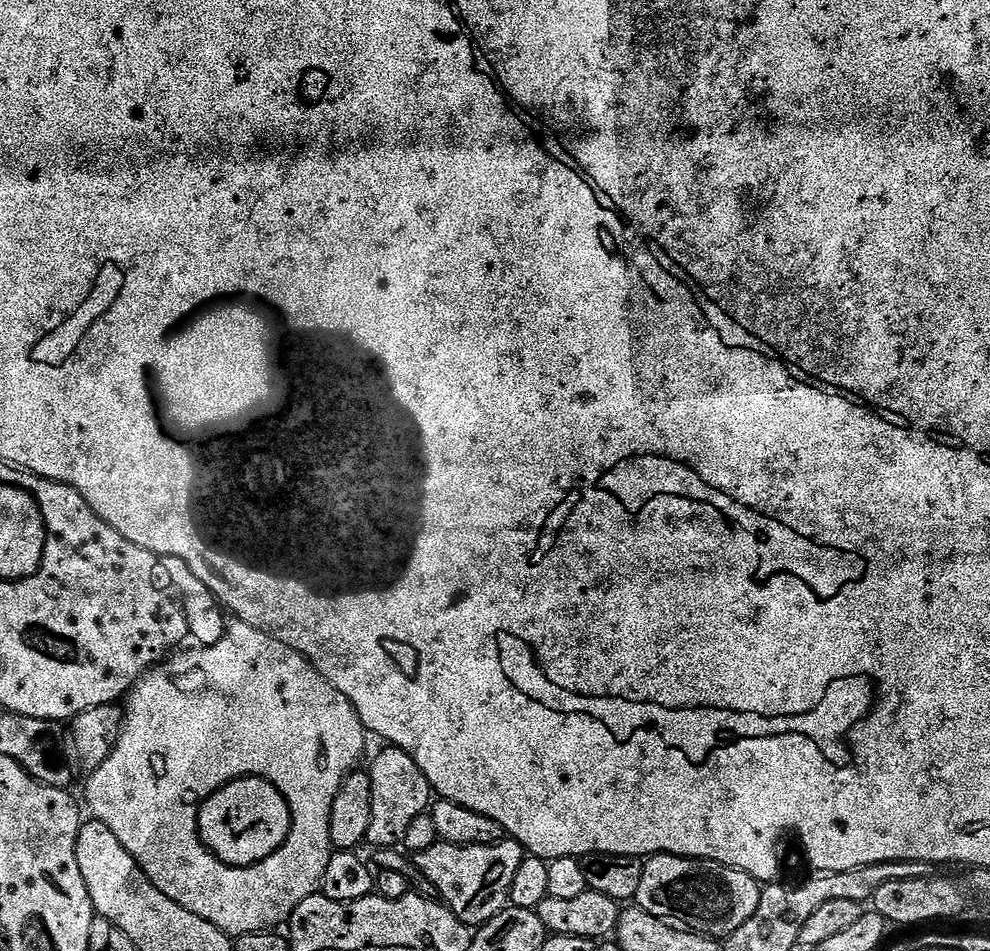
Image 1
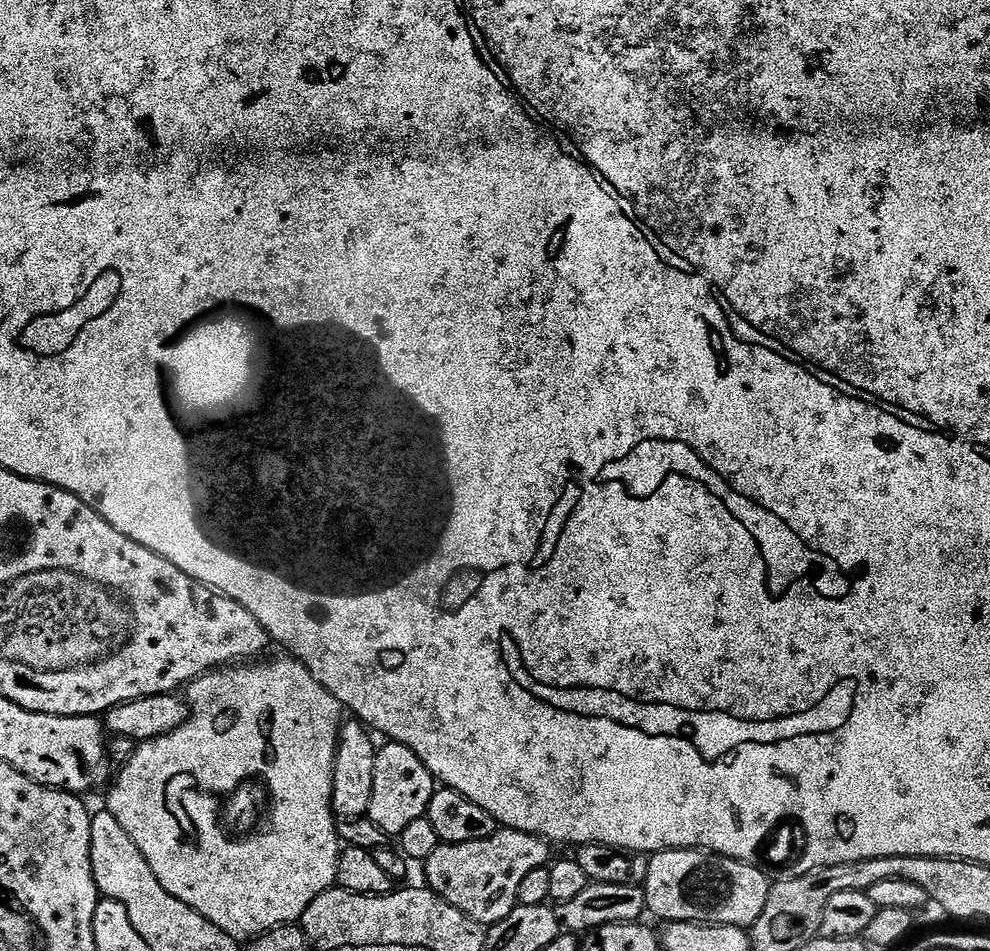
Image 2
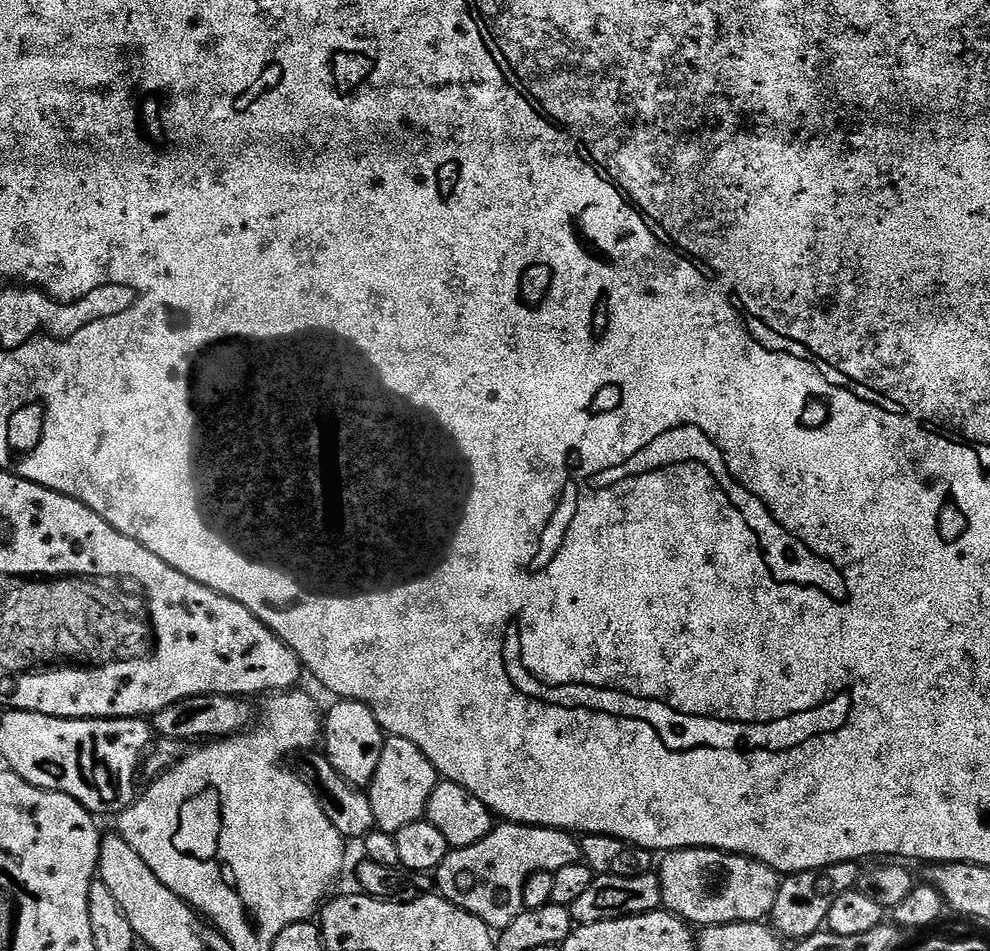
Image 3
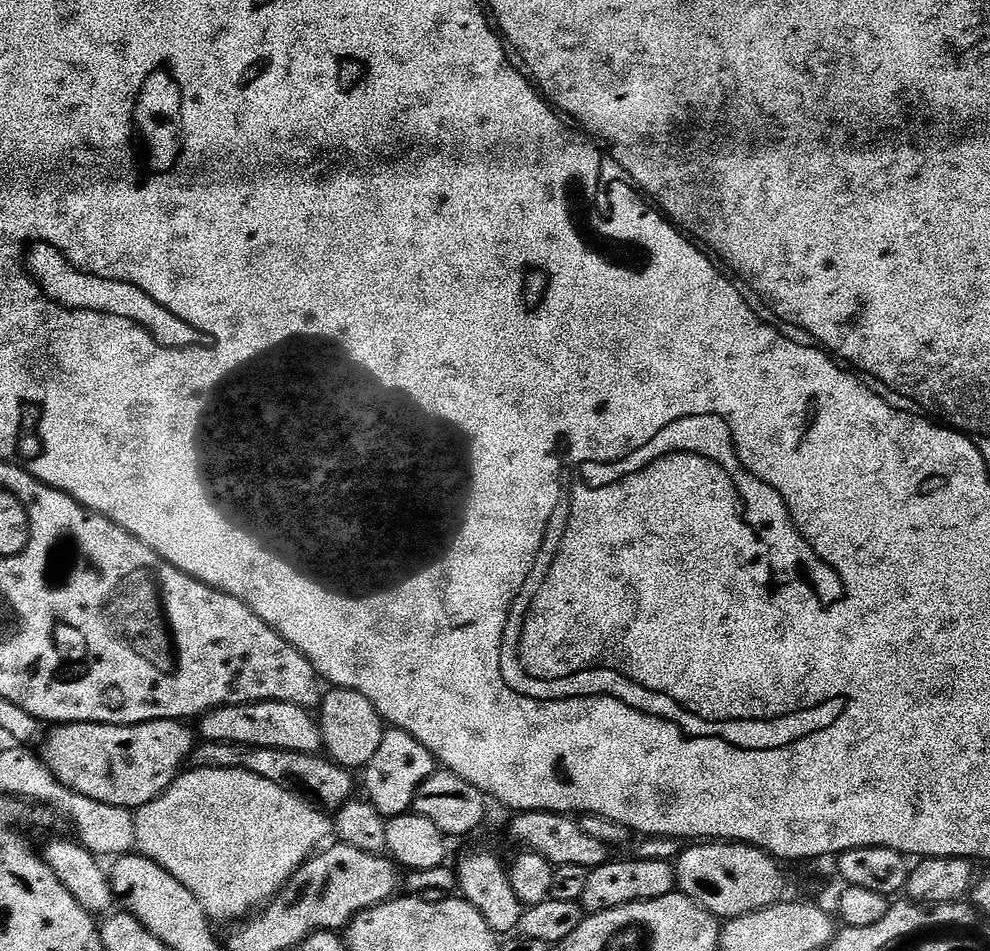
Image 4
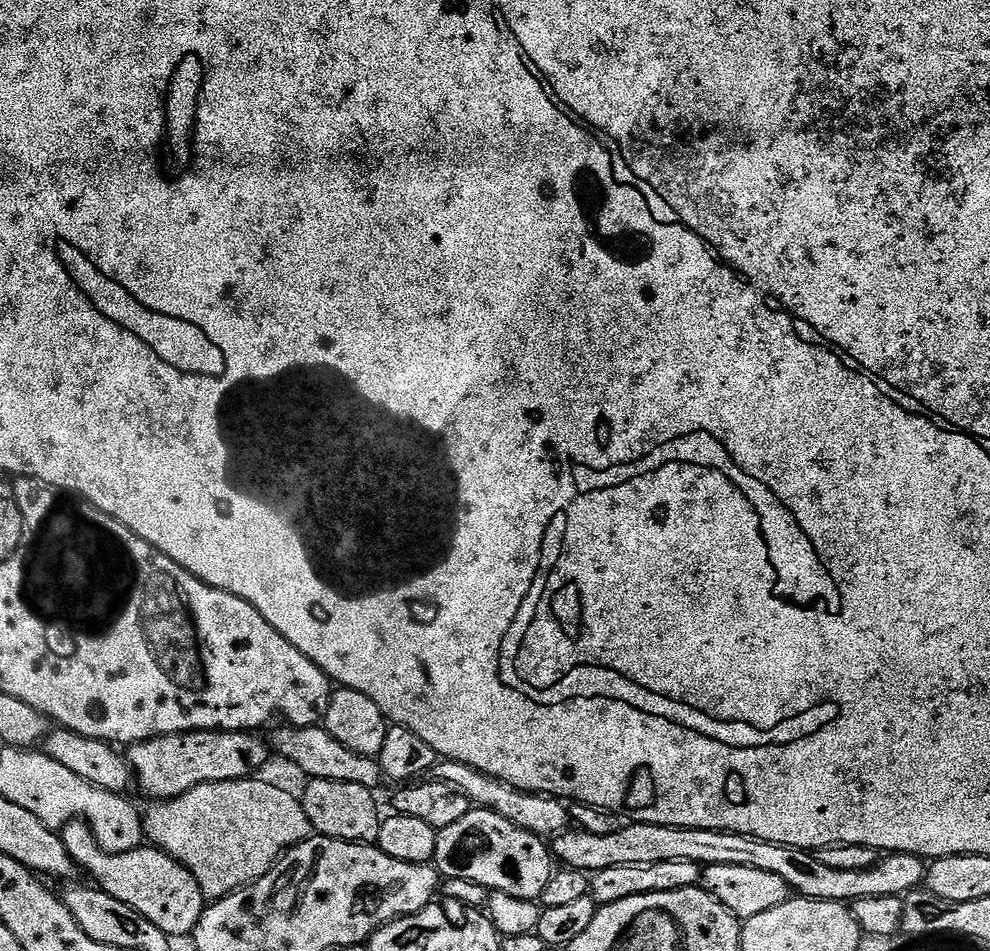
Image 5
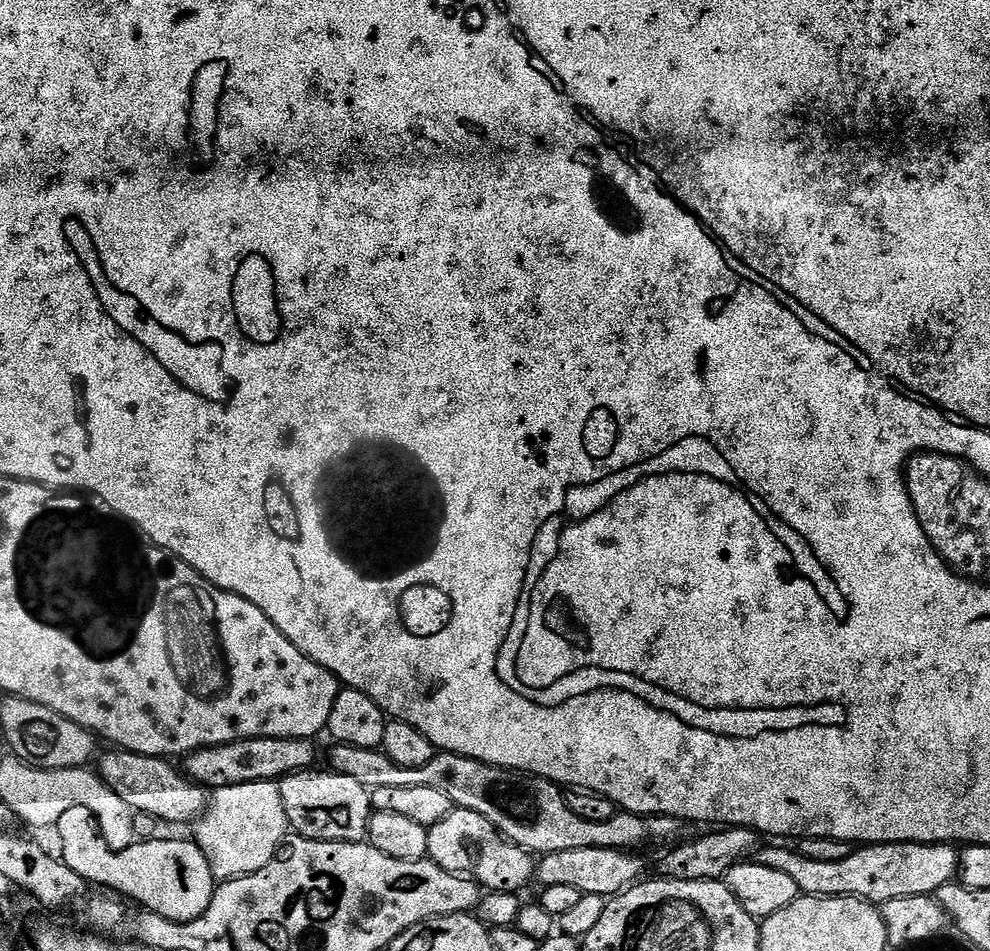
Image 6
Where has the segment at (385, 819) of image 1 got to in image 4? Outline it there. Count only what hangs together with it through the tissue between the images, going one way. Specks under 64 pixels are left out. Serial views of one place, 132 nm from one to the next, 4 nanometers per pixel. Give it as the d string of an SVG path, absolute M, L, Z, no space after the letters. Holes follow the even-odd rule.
M392 728L385 731L378 754L374 754L368 767L363 769L364 788L368 791L366 799L386 818L402 816L415 805L418 790L437 770L436 757L426 750L426 746L422 746L422 742L418 742L418 738Z

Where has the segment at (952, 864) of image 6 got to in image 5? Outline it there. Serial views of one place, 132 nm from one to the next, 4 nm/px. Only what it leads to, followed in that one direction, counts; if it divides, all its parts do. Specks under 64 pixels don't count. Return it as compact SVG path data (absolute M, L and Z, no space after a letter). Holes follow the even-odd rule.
M635 822L625 823L614 834L565 830L551 841L550 847L553 857L561 865L589 874L601 872L610 866L650 866L654 862L694 862L701 866L750 866L754 870L770 870L770 874L778 874L778 878L782 878L782 882L786 882L797 897L805 900L851 902L862 898L905 897L909 892L917 891L926 880L925 861L905 852L885 855L866 870L834 870L825 866L819 855L807 848L766 842L733 832Z

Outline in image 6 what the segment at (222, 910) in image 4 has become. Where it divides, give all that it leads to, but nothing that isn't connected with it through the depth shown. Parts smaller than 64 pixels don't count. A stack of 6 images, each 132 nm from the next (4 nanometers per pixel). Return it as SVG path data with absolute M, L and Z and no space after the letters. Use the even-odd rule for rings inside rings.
M259 780L215 789L204 815L195 821L195 828L200 837L195 837L194 843L206 854L206 862L210 862L217 881L233 880L262 870L262 866L276 857L290 832L279 783Z

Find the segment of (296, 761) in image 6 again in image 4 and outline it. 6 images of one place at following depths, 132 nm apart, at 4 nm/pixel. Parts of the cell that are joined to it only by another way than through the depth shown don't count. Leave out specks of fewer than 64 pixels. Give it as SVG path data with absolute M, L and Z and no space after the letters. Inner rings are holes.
M155 720L141 724L62 724L53 727L52 733L43 737L42 759L62 786L106 806L135 810L157 800L189 763L189 756L198 740L193 729L191 732L188 728L191 727L179 720Z

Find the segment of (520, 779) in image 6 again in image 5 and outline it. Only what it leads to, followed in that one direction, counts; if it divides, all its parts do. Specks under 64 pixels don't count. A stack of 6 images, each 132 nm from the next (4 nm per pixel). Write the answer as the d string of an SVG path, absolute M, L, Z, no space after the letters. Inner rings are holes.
M283 726L270 739L270 748L284 760L289 760L296 768L305 772L305 777L313 780L329 780L330 782L350 782L358 786L379 789L382 773L380 771L379 759L354 754L354 750L346 750L338 738L334 738L322 726L315 728L294 728ZM453 760L437 762L430 769L430 776L438 782L450 782L450 786L458 786L458 790L462 790L462 794L466 794L473 805L494 810L502 814L502 818L510 818L514 826L522 826L522 830L530 830L541 838L555 838L569 827L569 809L555 796L545 796L539 792L523 792L506 782L495 780L493 776L487 776L462 762Z

